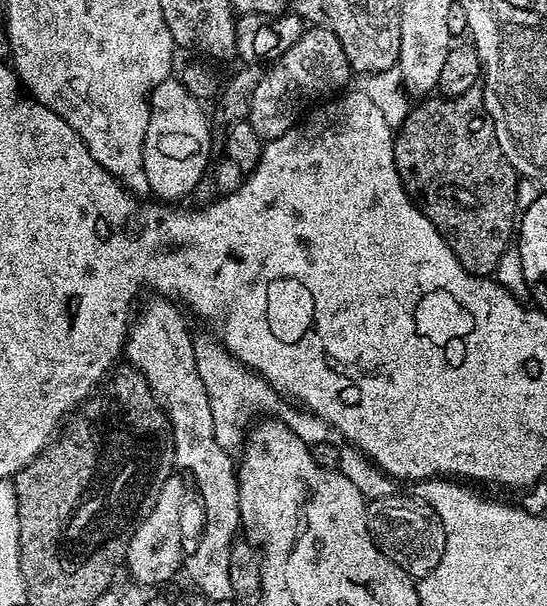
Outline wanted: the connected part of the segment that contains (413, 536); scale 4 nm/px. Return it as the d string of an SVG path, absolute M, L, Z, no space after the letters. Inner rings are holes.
M413 495L382 497L366 506L366 518L374 542L392 563L396 563L409 577L421 579L440 563L446 546L446 528L436 511Z

